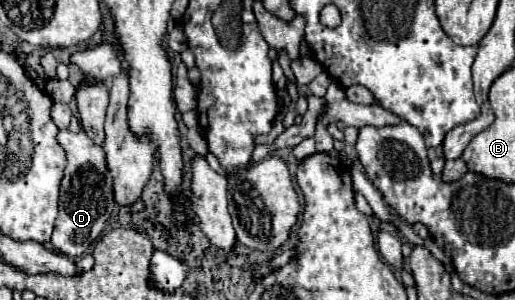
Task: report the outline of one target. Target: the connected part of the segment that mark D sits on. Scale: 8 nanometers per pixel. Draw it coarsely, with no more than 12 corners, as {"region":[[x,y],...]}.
{"region":[[87,133],[67,151],[55,251],[79,257],[109,219],[113,179]]}

